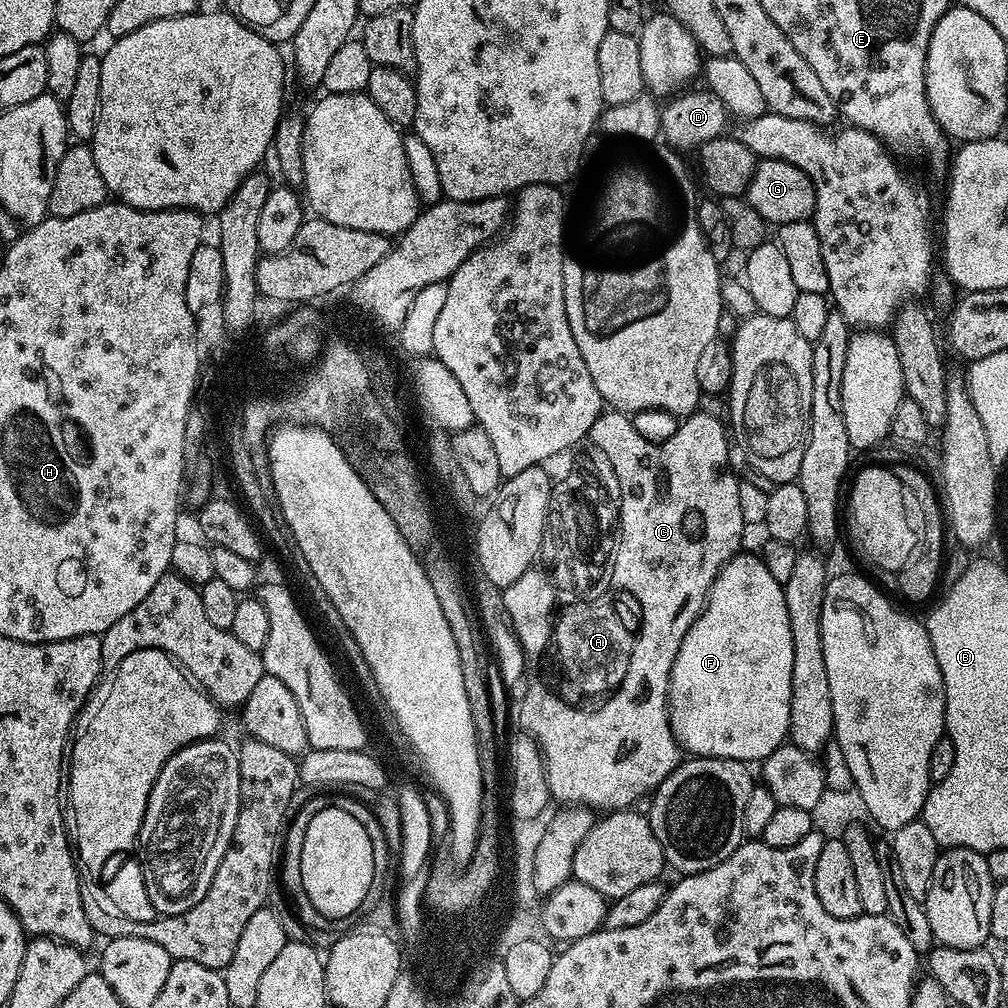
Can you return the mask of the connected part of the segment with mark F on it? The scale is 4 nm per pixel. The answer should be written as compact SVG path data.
M747 550L727 560L724 569L713 582L708 591L708 601L700 616L686 630L686 638L682 638L682 646L678 646L678 658L674 658L672 667L672 682L668 693L668 707L672 722L672 732L676 735L676 743L685 753L693 757L717 756L727 760L742 760L745 762L762 762L780 744L785 743L790 726L790 678L794 674L794 642L790 639L790 614L786 614L786 598L784 586L775 580L766 570L763 559L759 555L751 556Z

